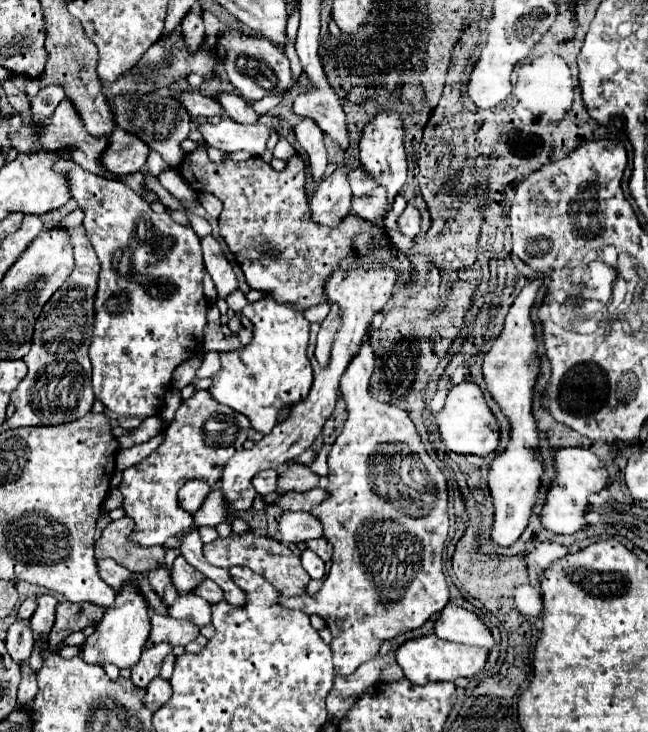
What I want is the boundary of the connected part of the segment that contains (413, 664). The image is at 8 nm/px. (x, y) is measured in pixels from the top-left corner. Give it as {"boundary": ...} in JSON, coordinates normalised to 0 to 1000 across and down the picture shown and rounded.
{"boundary":[[[671,866],[631,874],[613,888],[613,904],[622,913],[625,926],[650,937],[659,932],[702,932],[705,926],[730,926],[739,915],[748,913],[752,896],[755,896],[755,888],[748,885],[690,877],[674,872]]]}

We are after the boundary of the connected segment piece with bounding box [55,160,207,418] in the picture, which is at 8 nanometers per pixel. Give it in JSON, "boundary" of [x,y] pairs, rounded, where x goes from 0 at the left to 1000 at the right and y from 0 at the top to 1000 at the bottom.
{"boundary":[[[91,219],[85,224],[85,232],[103,238],[110,268],[119,273],[122,284],[128,284],[128,290],[131,290],[128,309],[131,309],[134,325],[137,325],[137,331],[140,331],[140,336],[150,344],[150,352],[156,358],[153,391],[150,391],[150,402],[147,402],[147,451],[144,451],[144,467],[137,473],[137,489],[140,489],[140,497],[144,497],[140,525],[144,525],[147,544],[156,546],[162,552],[162,557],[168,557],[177,566],[187,566],[187,568],[218,568],[218,571],[239,568],[239,566],[248,563],[248,557],[255,552],[252,546],[255,546],[255,536],[261,533],[267,505],[276,497],[282,497],[285,492],[304,486],[307,478],[310,478],[310,470],[313,470],[313,451],[316,451],[316,432],[319,432],[319,404],[313,399],[316,363],[313,363],[313,350],[310,350],[310,336],[307,336],[310,328],[304,325],[304,320],[292,309],[282,309],[282,306],[270,303],[258,290],[239,292],[233,287],[233,281],[215,265],[208,265],[199,254],[187,251],[184,246],[168,246],[168,243],[147,240],[147,238],[128,232],[125,227],[119,227],[116,221],[100,221],[100,219]]]}

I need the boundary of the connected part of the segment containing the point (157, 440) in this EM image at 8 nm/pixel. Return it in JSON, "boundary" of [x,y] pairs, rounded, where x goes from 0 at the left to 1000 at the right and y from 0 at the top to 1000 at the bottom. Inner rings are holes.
{"boundary":[[[239,596],[239,598],[233,598],[230,604],[221,604],[221,607],[211,607],[211,609],[205,609],[205,612],[187,615],[187,617],[181,620],[181,634],[177,634],[177,637],[181,637],[181,645],[177,645],[171,661],[184,664],[187,650],[190,650],[190,642],[193,642],[196,637],[202,637],[202,634],[215,634],[224,623],[233,620],[236,612],[242,612],[242,609],[248,607],[248,601],[252,601],[252,596]]]}

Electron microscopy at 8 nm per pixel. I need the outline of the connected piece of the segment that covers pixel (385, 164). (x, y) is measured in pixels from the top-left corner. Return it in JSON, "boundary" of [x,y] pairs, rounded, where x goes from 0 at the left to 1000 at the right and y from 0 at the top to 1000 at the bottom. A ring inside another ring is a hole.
{"boundary":[[[588,150],[566,167],[554,194],[554,219],[563,227],[563,232],[569,232],[576,243],[597,257],[600,279],[606,276],[610,265],[619,260],[628,243],[628,213],[625,213],[622,189],[625,189],[625,175],[619,158],[613,158],[610,150]]]}

